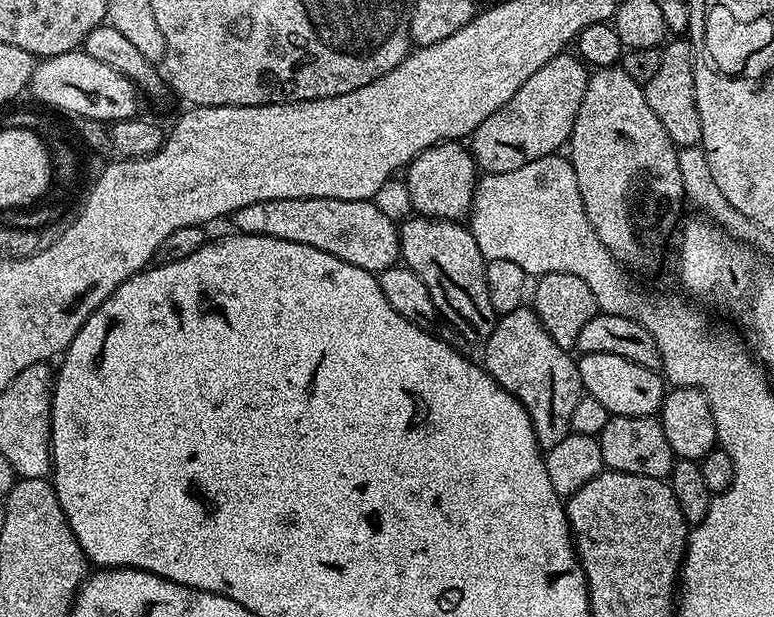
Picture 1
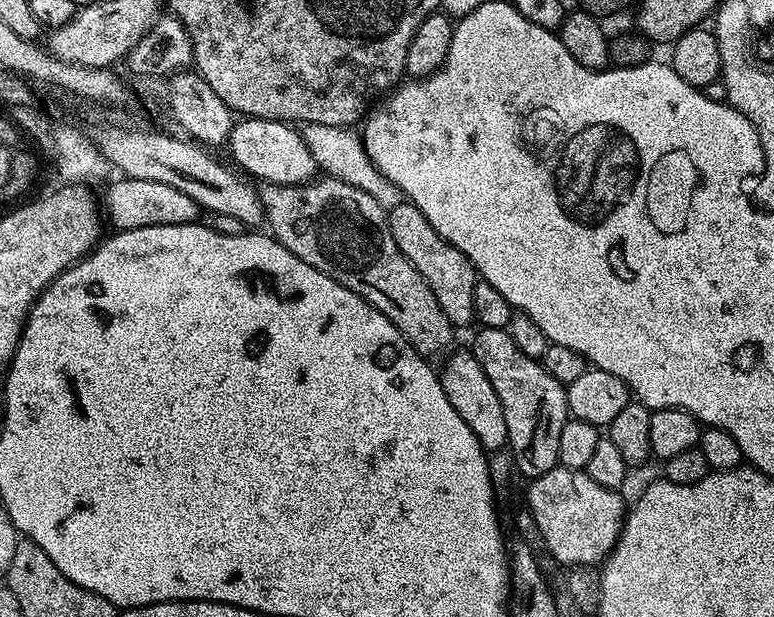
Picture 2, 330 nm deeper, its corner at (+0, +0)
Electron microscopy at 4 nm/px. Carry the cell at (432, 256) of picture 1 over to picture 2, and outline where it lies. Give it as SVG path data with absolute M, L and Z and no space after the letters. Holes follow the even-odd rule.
M407 202L391 208L388 212L388 225L390 234L394 234L394 242L398 242L398 250L406 254L414 270L422 274L426 286L434 290L434 298L438 298L438 306L442 306L442 314L446 314L448 321L454 326L473 323L476 320L474 286L478 277L475 266L469 262L466 254L462 254L462 250L450 246L450 242L443 240L438 230L430 226L422 210Z

